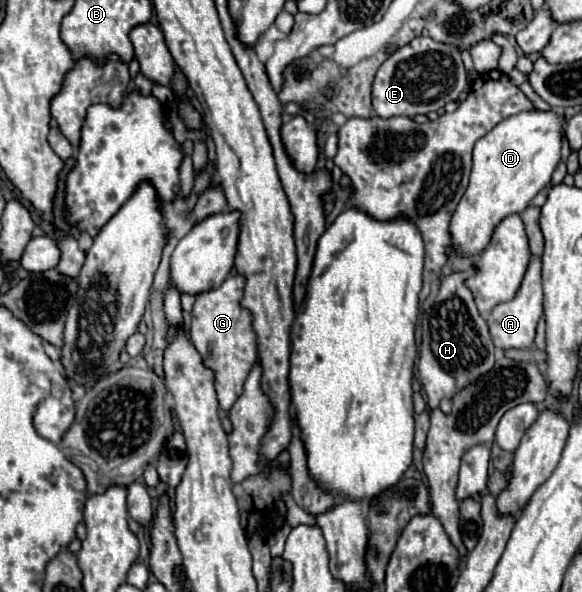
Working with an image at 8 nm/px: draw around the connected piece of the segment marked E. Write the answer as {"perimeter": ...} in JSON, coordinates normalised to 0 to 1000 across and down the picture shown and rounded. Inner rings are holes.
{"perimeter":[[[718,61],[704,74],[684,81],[653,111],[643,132],[639,176],[653,199],[715,196],[759,186],[770,172],[784,172],[794,155],[808,155],[808,139],[790,98],[790,88],[773,84],[759,71],[735,61]]]}

